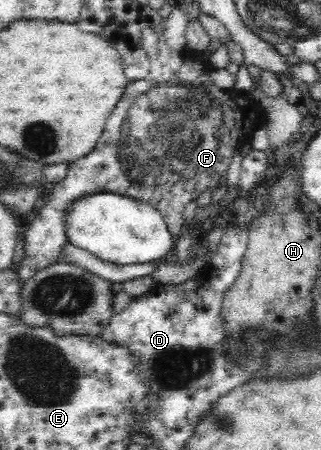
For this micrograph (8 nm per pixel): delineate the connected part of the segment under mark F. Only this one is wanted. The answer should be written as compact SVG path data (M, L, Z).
M163 22L144 30L144 48L150 60L150 71L144 79L133 81L134 89L140 92L127 92L127 96L131 94L135 102L129 104L124 123L121 124L121 118L117 118L115 112L109 116L105 126L105 136L97 141L91 154L67 164L65 178L53 186L47 202L43 204L40 212L35 214L28 230L24 232L25 256L21 266L16 269L24 282L53 264L64 263L65 244L70 243L68 232L65 231L68 212L77 200L87 198L91 194L109 192L143 200L161 212L169 231L178 238L184 228L183 208L189 202L197 200L201 194L215 192L219 188L219 182L227 172L227 166L231 164L235 150L241 149L249 142L251 134L262 123L263 108L250 93L241 94L233 88L219 88L212 78L216 69L209 60L202 59L203 52L188 47L185 50L172 48L167 43Z

